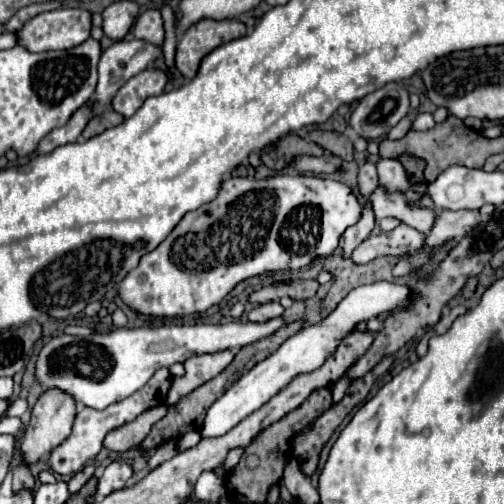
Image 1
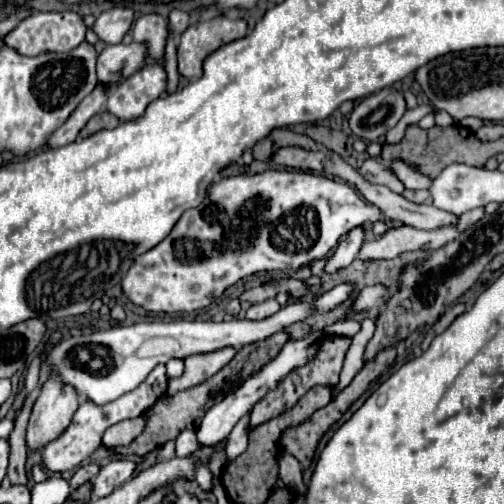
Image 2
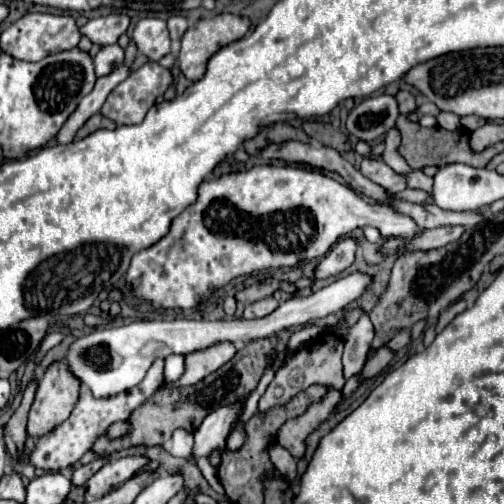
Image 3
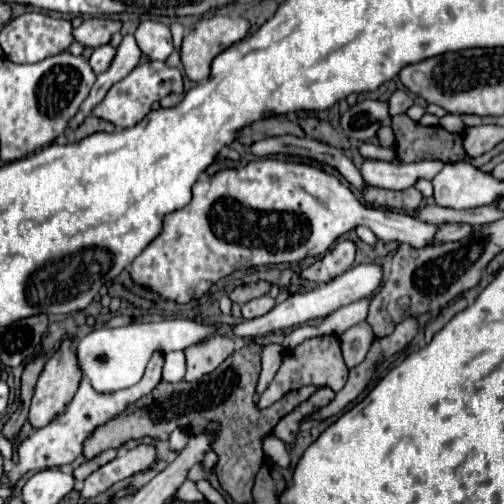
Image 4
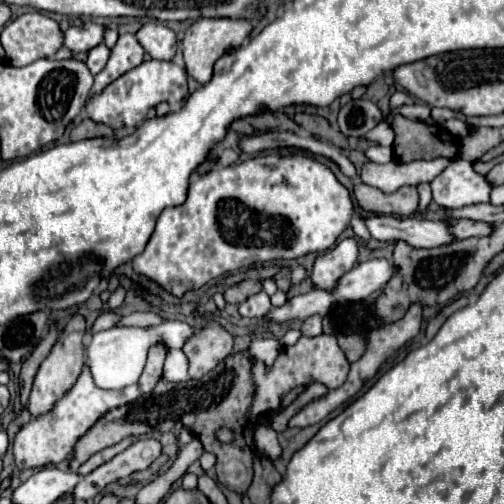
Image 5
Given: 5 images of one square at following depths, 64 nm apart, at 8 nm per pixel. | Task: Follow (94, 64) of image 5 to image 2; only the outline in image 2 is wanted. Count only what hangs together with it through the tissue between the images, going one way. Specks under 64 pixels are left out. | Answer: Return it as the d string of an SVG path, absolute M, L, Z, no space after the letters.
M114 44L106 46L98 56L98 82L100 84L118 84L118 76L132 76L146 58L144 44Z

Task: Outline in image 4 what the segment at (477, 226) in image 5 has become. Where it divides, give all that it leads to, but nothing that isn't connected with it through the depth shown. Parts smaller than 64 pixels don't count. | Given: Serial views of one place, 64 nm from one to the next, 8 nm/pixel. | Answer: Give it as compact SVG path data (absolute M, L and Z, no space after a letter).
M460 222L460 224L442 224L440 230L438 230L438 234L436 234L434 244L444 244L444 242L462 240L462 238L470 236L472 230L474 230L474 228L472 228L470 224L464 224L464 222Z

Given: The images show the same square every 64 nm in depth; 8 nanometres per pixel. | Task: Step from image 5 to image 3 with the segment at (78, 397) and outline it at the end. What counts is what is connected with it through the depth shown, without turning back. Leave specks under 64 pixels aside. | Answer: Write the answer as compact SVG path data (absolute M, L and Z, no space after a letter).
M156 358L146 374L146 378L126 390L126 392L120 392L116 396L108 396L108 398L94 398L90 390L84 390L78 398L78 402L74 404L70 416L58 424L54 430L50 430L48 434L36 438L36 444L34 444L34 450L28 454L28 460L32 466L50 466L50 464L64 464L64 468L70 468L74 462L78 462L94 444L96 436L98 434L104 434L108 430L110 424L114 422L122 422L126 420L134 408L138 408L140 404L144 404L144 400L148 400L148 396L152 396L152 392L156 392L156 388L160 388L164 384L164 374L162 374L162 368L164 368L164 360L162 358Z

